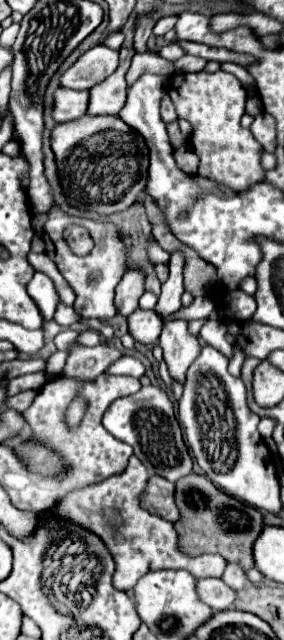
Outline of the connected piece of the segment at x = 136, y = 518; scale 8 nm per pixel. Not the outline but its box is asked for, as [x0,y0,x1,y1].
[56,456,236,610]

